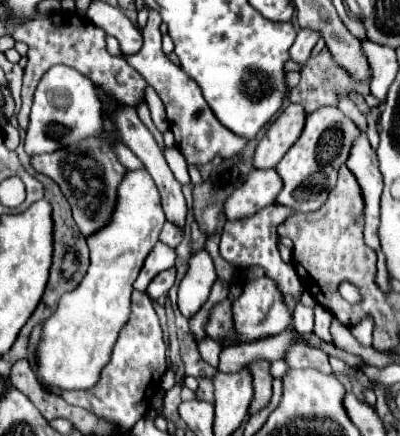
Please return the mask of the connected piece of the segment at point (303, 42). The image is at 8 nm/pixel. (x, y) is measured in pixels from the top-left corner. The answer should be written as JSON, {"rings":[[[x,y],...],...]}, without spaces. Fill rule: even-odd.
{"rings":[[[301,29],[297,33],[297,39],[295,43],[291,45],[291,59],[299,61],[299,63],[305,63],[309,59],[309,53],[311,49],[315,47],[315,43],[321,39],[321,33],[313,31],[313,29]]]}

